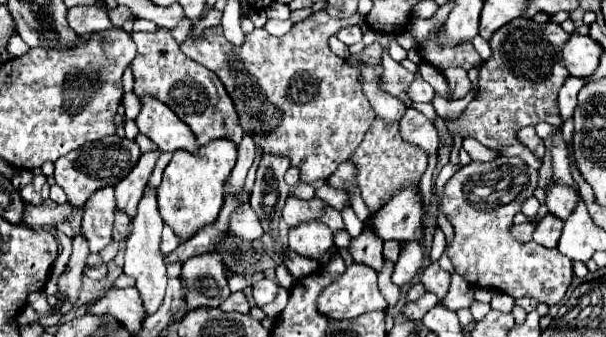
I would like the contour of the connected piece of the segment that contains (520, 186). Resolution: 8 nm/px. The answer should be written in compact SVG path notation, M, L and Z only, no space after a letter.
M495 158L491 162L471 162L445 184L441 208L455 228L455 238L447 248L453 268L475 288L493 288L513 298L535 298L547 306L557 304L571 280L571 260L557 248L545 248L533 240L517 242L509 236L511 220L521 204L533 196L539 172L521 158Z

